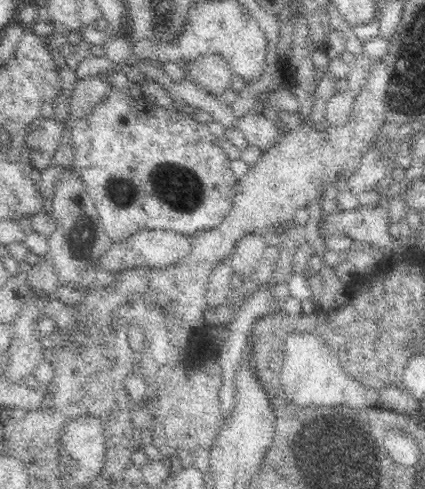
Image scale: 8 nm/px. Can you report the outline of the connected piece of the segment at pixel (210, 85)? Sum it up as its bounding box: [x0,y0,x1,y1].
[188,54,234,95]

